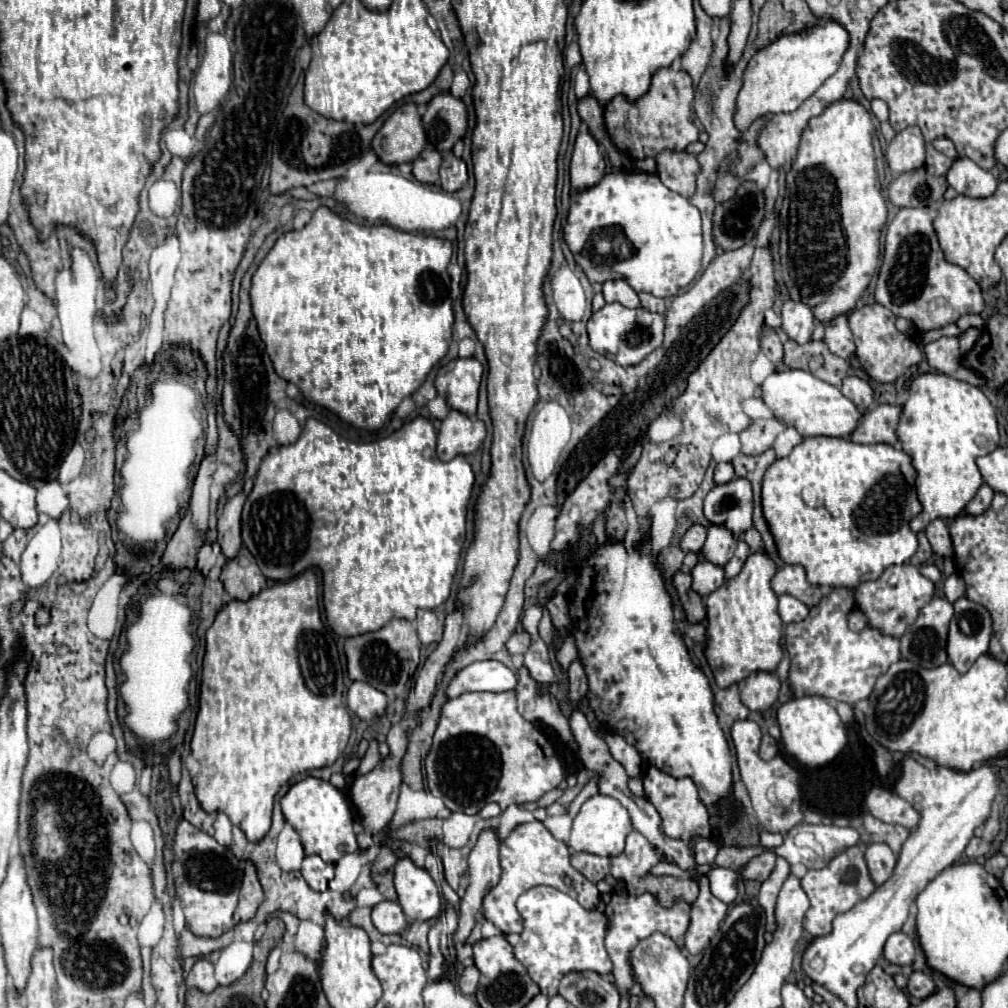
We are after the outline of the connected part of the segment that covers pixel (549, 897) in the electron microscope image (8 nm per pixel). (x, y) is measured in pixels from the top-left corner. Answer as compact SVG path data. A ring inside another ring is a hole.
M551 886L529 888L525 894L519 896L517 910L523 916L523 932L521 942L515 946L515 958L539 984L541 994L557 994L559 982L567 972L611 972L611 960L603 944L607 930L605 914L597 910L585 910L573 896Z

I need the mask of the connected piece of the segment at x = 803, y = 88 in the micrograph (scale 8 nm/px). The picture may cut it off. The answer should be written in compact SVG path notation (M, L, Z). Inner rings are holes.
M817 22L809 34L781 36L769 46L757 50L743 72L743 86L737 94L735 128L745 132L757 118L791 112L799 108L841 64L841 58L849 46L849 34L837 22Z

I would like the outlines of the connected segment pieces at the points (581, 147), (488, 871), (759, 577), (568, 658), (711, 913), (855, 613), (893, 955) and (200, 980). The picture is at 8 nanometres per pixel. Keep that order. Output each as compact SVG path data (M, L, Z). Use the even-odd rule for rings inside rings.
M579 134L569 166L569 176L571 176L571 192L581 192L583 188L591 188L591 184L597 184L605 176L605 160L599 152L599 144L591 134Z
M485 828L479 834L477 844L473 846L469 854L469 888L465 896L461 898L461 908L459 908L459 928L455 932L455 942L463 944L473 926L475 926L475 912L481 910L483 896L499 882L501 876L501 866L499 866L499 846L501 840L497 838L495 828Z
M755 552L747 558L743 570L727 580L719 590L705 598L707 608L707 644L705 658L719 688L729 688L745 680L751 672L775 672L781 662L781 618L777 614L777 596L771 588L771 578L777 566L765 552Z
M567 636L561 650L557 652L557 662L563 666L563 668L569 668L569 664L577 658L577 644L575 644L575 638L573 636Z
M703 876L699 880L699 896L695 904L691 904L691 926L685 936L685 950L689 954L699 954L719 930L725 914L727 904L717 900L709 890L709 878Z
M859 608L851 610L851 614L849 614L849 628L851 630L867 628L867 616L863 616L863 612L859 612Z
M903 932L891 934L885 944L885 958L897 966L911 966L913 958L915 958L913 940Z
M199 958L185 980L187 988L199 988L201 992L213 992L217 988L217 980L213 976L213 964L207 958Z

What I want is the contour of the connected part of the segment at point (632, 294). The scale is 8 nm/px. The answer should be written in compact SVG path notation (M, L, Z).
M609 280L603 284L603 296L607 302L619 302L627 308L639 308L637 292L625 280Z

